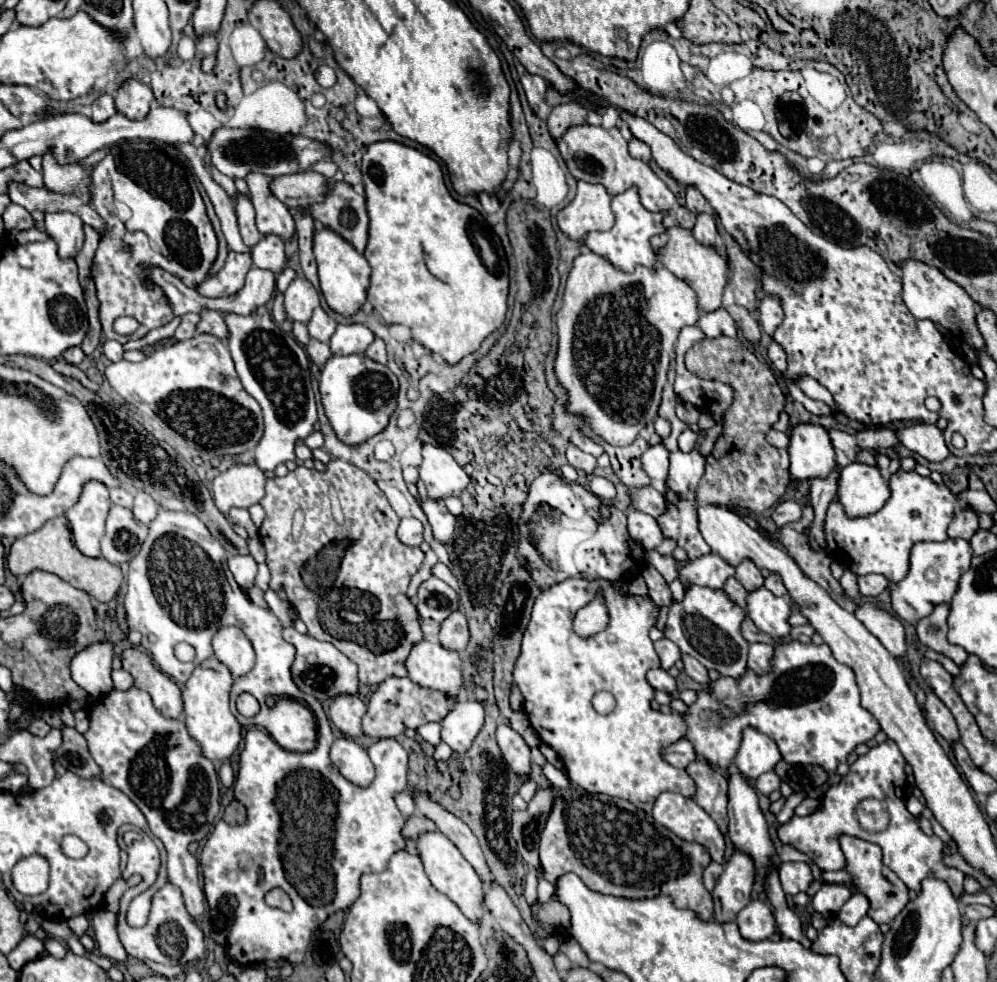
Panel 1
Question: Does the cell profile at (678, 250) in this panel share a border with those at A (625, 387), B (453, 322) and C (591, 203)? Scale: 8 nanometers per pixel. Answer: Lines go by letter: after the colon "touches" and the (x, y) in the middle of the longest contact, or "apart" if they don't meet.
A: touches (686, 283)
B: apart
C: apart

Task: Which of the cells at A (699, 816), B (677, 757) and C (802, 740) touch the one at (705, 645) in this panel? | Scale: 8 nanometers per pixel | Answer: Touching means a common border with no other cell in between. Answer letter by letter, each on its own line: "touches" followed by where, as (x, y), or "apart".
A: apart
B: apart
C: touches (735, 677)

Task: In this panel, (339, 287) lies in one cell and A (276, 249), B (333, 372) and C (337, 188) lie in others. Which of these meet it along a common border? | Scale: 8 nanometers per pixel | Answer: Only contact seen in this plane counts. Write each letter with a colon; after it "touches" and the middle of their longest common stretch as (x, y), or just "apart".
A: apart
B: apart
C: touches (341, 237)

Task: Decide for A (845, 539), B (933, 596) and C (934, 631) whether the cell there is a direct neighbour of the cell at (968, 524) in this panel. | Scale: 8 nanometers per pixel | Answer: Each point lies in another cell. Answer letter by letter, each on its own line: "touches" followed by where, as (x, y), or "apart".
A: touches (950, 523)
B: touches (958, 538)
C: apart

